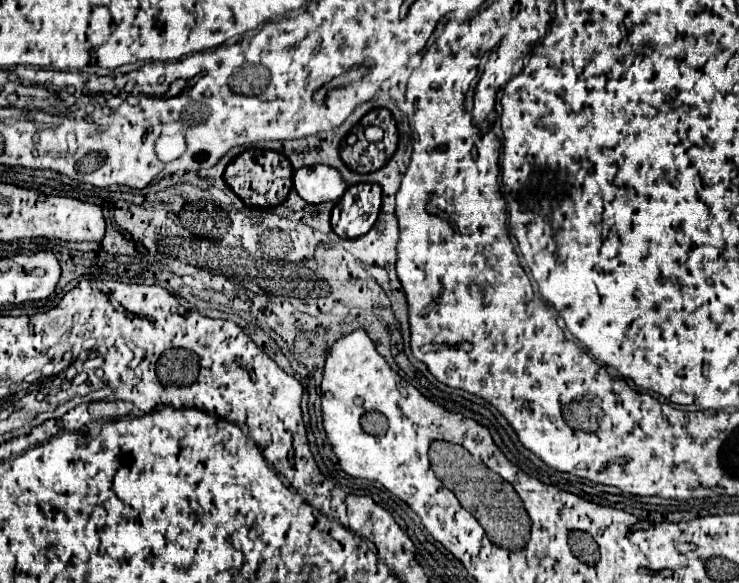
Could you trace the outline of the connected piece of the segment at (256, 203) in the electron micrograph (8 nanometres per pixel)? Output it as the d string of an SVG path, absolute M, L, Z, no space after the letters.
M246 150L236 156L226 172L224 180L234 190L234 194L250 208L274 208L286 200L292 190L292 164L282 152L274 150Z

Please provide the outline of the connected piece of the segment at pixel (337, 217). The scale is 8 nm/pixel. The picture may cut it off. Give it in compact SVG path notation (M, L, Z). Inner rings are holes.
M354 184L332 210L332 228L340 238L364 236L378 220L382 208L380 184Z

